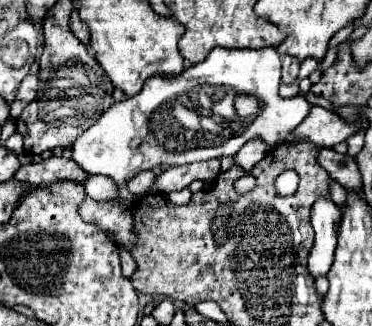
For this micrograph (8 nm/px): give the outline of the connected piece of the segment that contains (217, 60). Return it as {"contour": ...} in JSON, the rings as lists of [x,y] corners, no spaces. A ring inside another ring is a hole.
{"contour":[[[216,47],[202,63],[190,65],[178,75],[150,77],[138,95],[112,103],[110,109],[72,143],[72,159],[90,175],[106,175],[114,179],[120,187],[120,197],[132,201],[132,193],[124,189],[124,183],[144,169],[158,165],[188,165],[194,161],[236,155],[242,145],[254,137],[262,137],[270,147],[276,147],[290,129],[302,123],[312,107],[302,95],[290,99],[278,95],[280,67],[282,61],[274,47]],[[222,87],[254,95],[258,99],[258,113],[246,121],[216,115],[212,111],[212,95],[214,89]]]}

